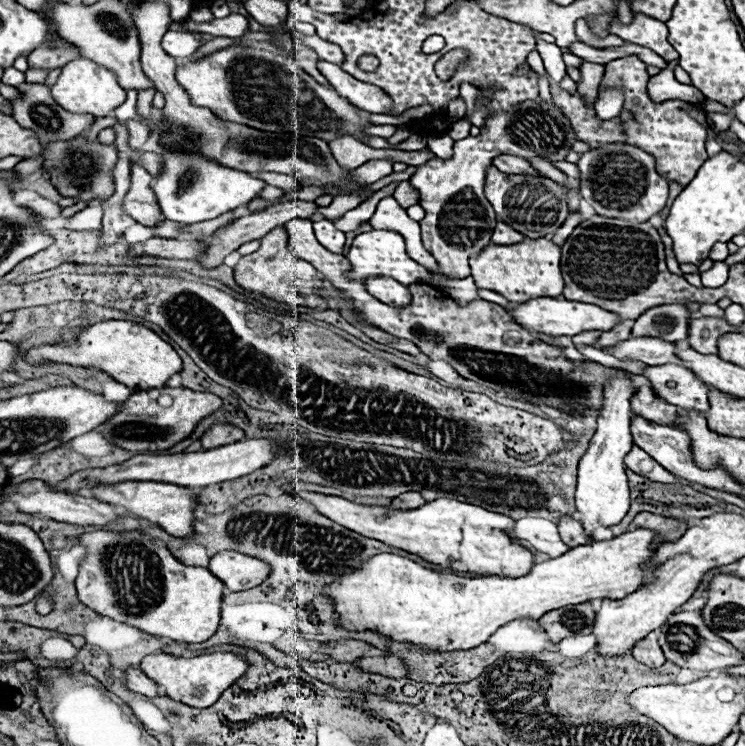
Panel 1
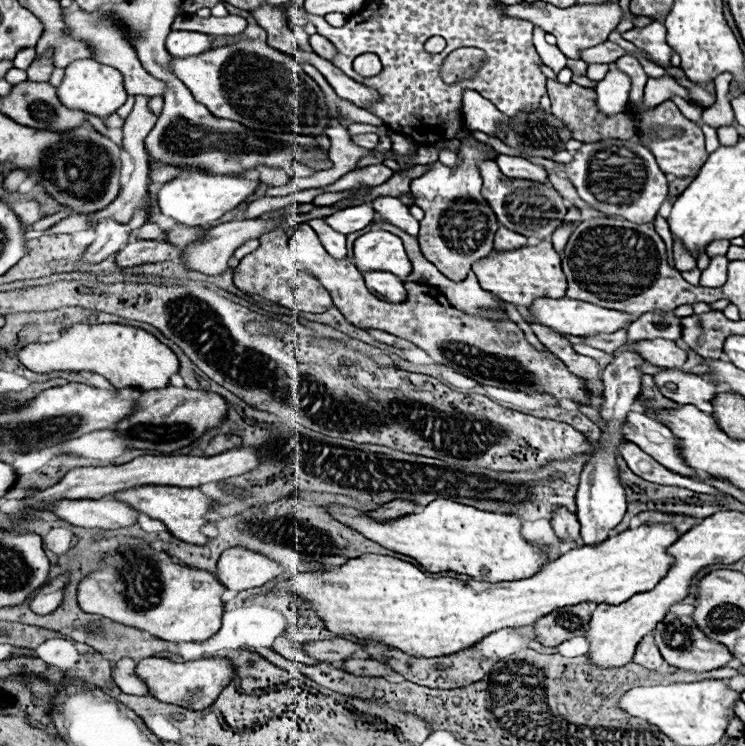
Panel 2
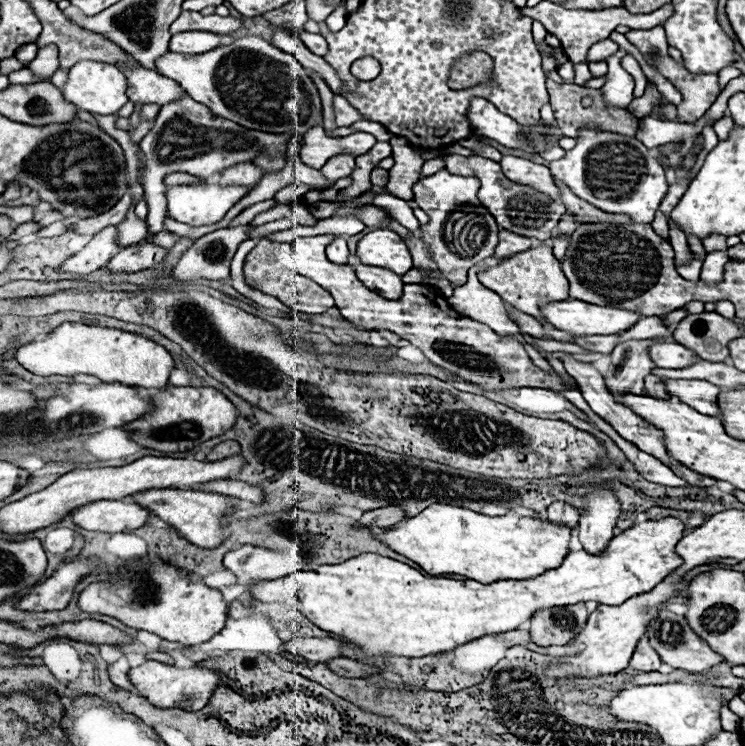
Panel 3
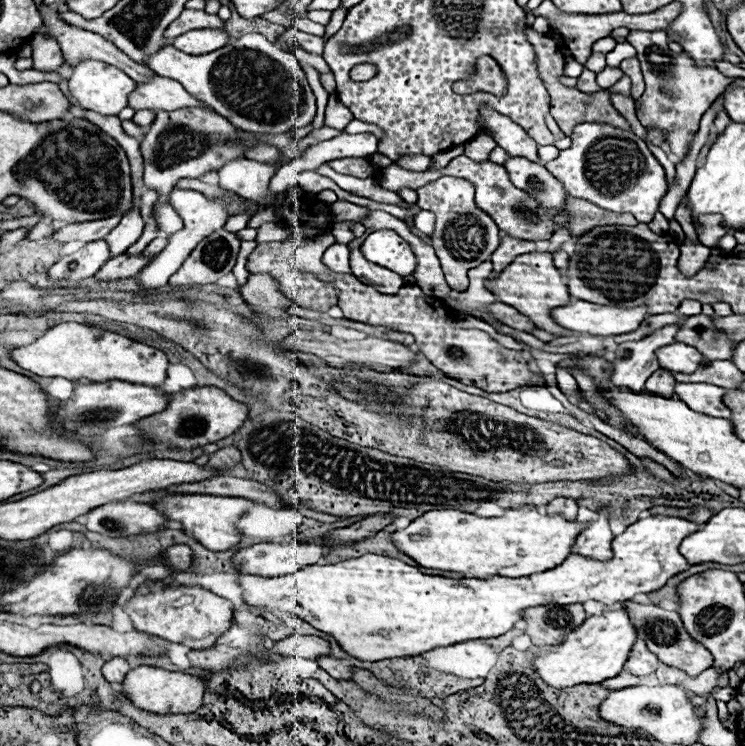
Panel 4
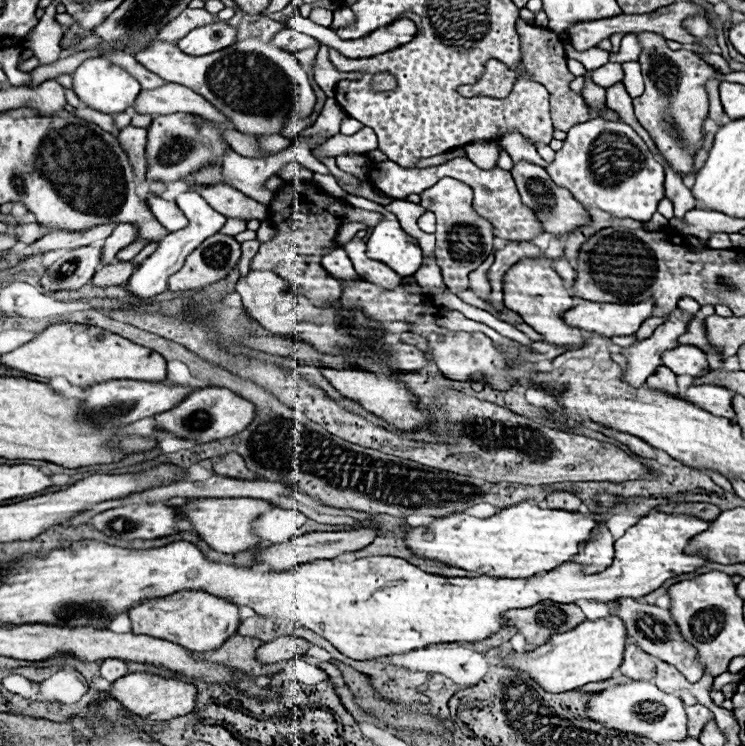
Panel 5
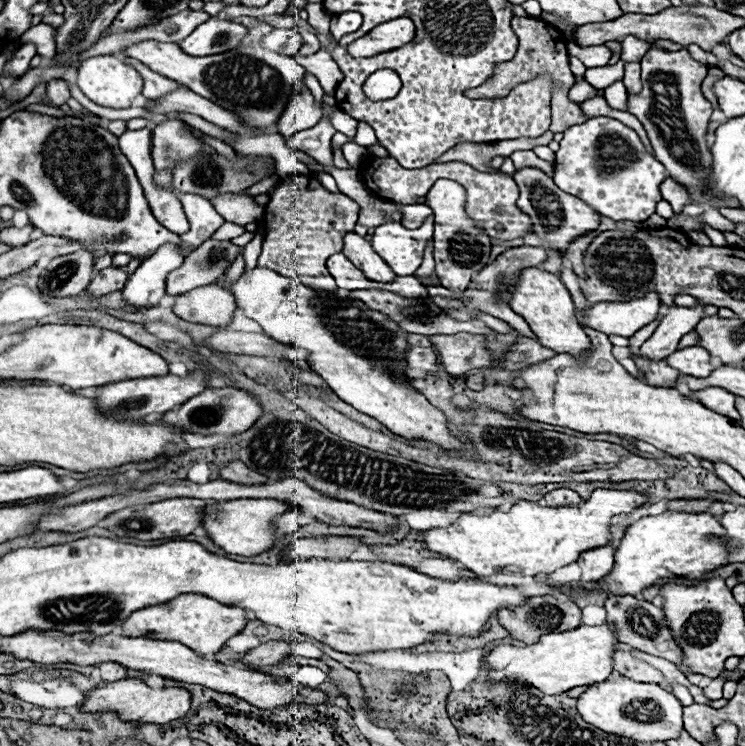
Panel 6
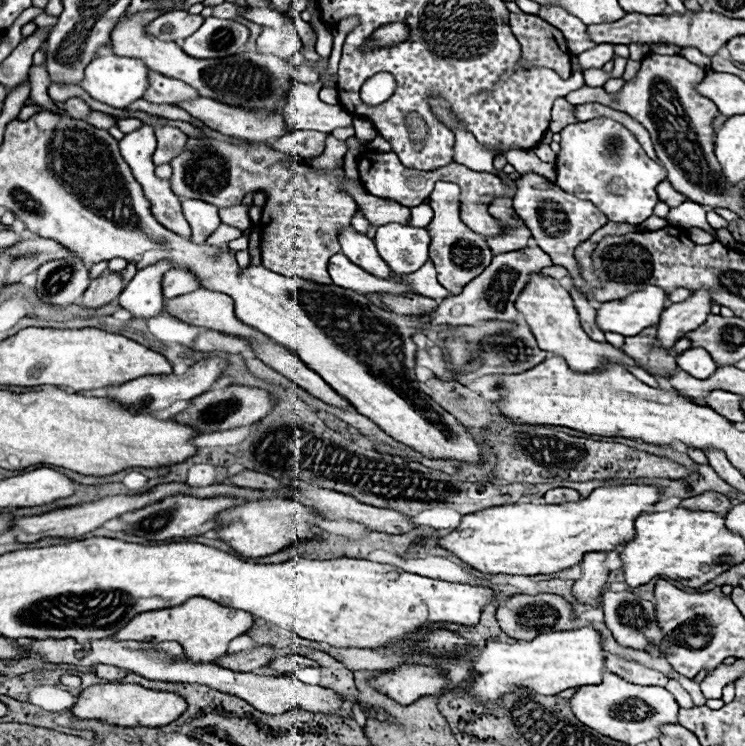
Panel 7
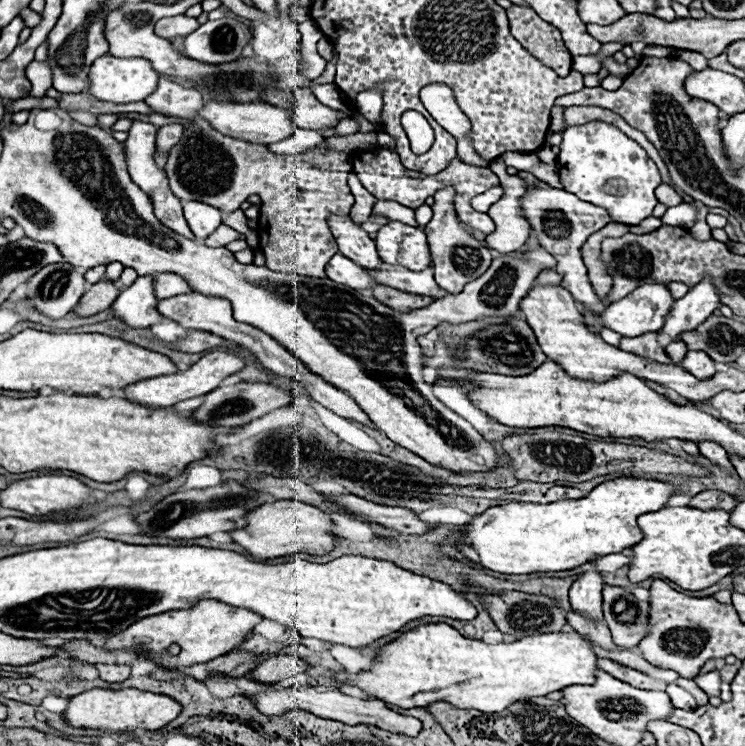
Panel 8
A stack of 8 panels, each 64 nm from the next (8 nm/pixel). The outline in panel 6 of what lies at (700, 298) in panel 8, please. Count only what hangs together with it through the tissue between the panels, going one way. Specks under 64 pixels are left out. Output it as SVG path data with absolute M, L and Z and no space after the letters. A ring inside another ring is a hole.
M696 304L696 308L668 308L668 314L662 318L660 326L654 334L640 346L638 356L650 362L660 362L668 352L676 352L678 342L684 334L692 332L696 324L704 318L704 306Z

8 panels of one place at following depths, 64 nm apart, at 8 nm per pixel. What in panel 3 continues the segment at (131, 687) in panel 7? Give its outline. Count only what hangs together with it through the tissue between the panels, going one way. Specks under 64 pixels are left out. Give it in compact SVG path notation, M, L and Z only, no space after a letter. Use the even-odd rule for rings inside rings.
M146 660L144 664L130 670L132 684L140 690L140 696L148 698L154 706L160 708L182 708L188 712L196 712L208 704L214 690L220 684L220 672L202 664L194 664L190 668L178 668L156 660Z

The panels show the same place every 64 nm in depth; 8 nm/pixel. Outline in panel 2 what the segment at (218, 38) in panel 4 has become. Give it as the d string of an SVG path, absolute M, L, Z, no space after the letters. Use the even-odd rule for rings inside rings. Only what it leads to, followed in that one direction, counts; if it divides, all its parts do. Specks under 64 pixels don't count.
M172 30L166 38L166 50L174 58L186 58L202 54L210 48L210 42L214 38L202 32L186 32L186 30Z

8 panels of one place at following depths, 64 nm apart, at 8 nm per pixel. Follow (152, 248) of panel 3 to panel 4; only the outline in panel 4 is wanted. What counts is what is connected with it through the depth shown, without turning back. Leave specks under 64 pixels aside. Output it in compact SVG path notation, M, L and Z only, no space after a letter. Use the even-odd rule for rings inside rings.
M144 254L114 256L108 260L108 264L104 264L104 268L100 268L98 280L118 280L118 278L136 276L136 272L140 272L140 268L144 268L152 258L156 256L144 256Z

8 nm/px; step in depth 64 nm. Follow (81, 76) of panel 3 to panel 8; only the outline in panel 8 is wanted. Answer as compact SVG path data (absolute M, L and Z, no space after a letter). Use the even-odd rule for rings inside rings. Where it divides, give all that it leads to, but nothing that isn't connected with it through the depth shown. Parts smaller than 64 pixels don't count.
M104 54L92 64L88 78L90 78L88 92L94 98L102 102L112 102L112 104L130 104L130 102L144 100L148 94L152 94L152 90L156 90L158 74L144 58L116 58L116 56Z

